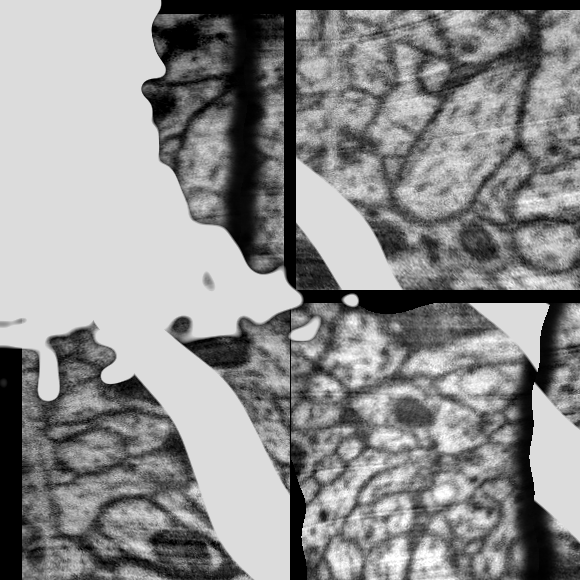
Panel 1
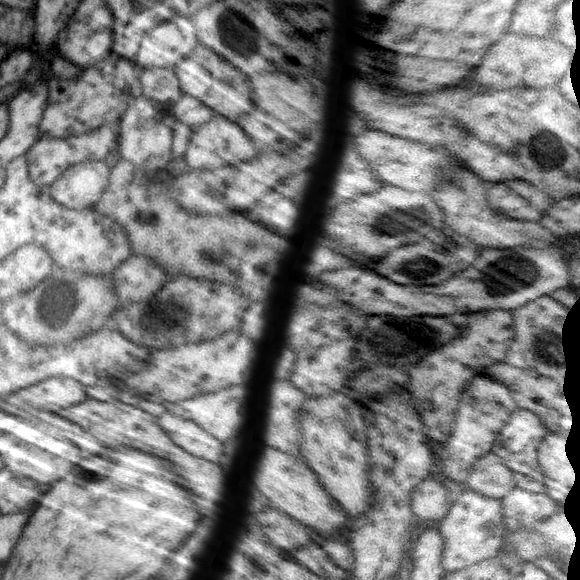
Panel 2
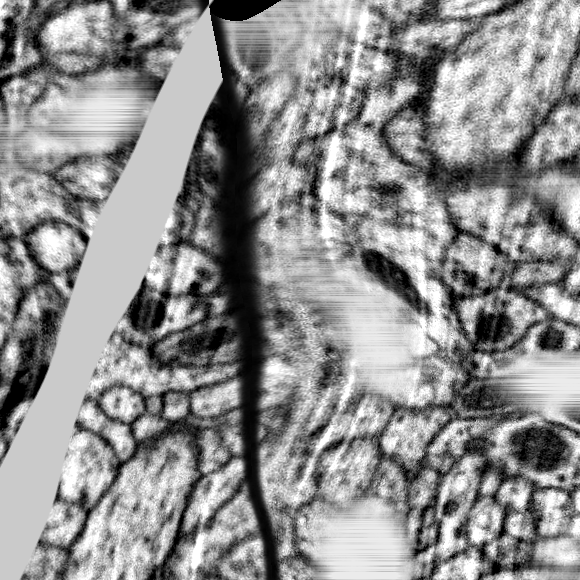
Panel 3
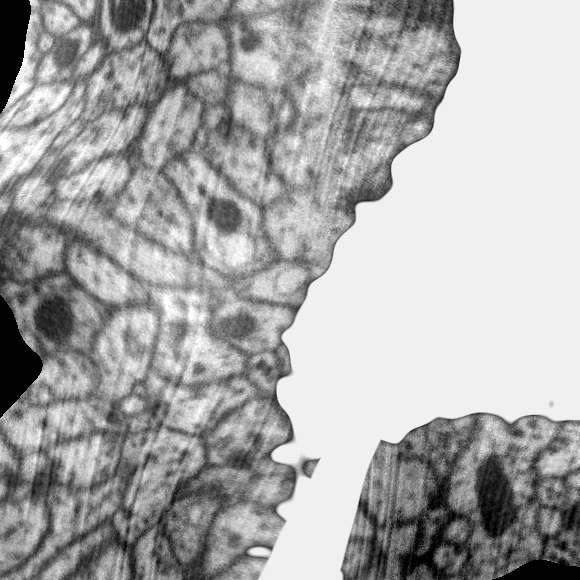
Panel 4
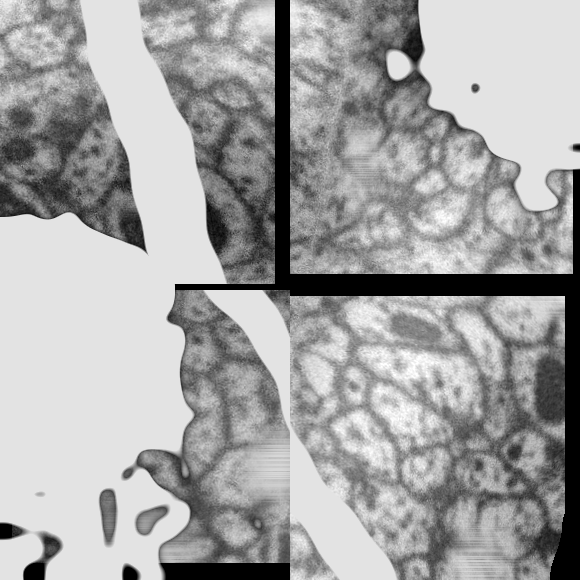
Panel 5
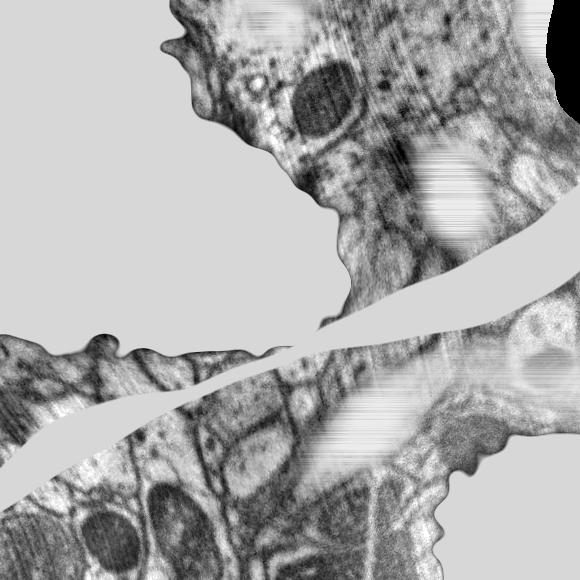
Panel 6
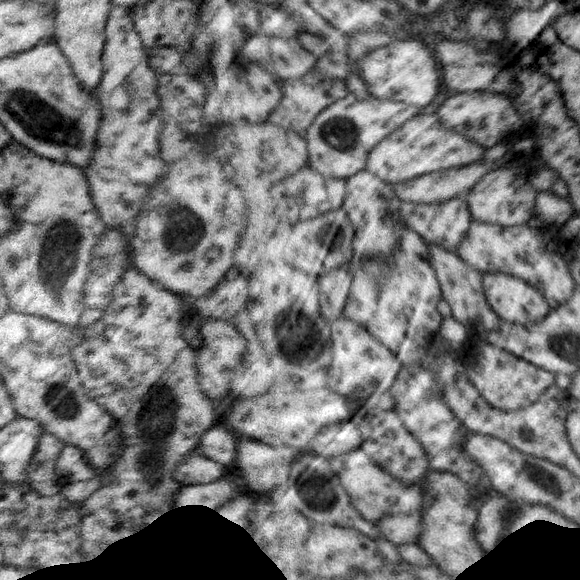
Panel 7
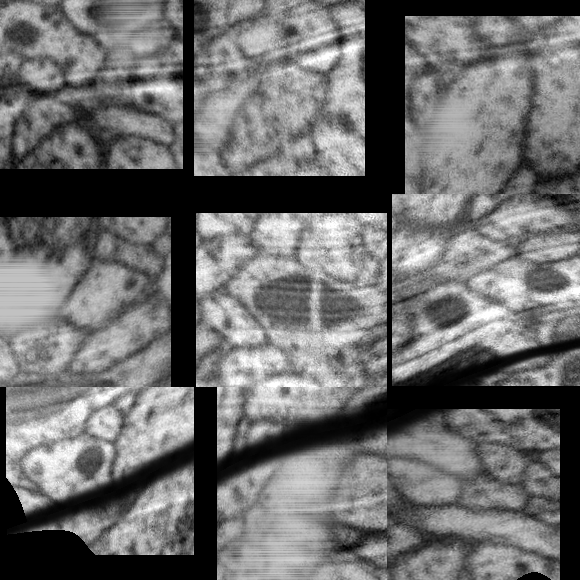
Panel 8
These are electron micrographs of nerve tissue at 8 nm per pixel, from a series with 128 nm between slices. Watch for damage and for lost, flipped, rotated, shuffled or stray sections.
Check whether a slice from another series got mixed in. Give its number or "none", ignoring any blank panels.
6

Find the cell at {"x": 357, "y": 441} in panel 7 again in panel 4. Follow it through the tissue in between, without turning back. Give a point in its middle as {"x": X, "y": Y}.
{"x": 281, "y": 493}

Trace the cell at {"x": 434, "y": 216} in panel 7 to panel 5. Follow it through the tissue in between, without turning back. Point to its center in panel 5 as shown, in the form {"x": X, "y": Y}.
{"x": 523, "y": 310}

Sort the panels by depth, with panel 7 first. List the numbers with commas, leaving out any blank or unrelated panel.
7, 4, 5, 2, 3, 8, 1

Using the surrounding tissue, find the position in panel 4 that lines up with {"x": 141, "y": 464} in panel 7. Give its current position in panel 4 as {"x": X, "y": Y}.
{"x": 496, "y": 504}

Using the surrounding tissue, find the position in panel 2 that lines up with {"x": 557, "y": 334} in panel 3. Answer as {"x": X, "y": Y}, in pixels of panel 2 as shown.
{"x": 518, "y": 274}

